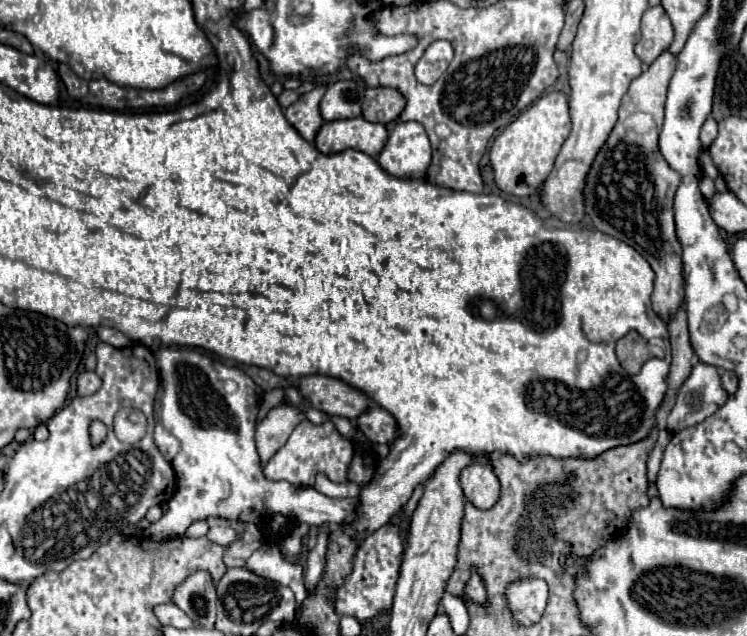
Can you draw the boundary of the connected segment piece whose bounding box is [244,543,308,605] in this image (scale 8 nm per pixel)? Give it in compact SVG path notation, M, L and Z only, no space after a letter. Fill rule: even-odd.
M264 543L260 549L256 549L244 563L244 567L264 579L276 581L278 585L286 585L294 591L296 603L302 605L308 597L304 589L304 567L298 563L290 563L282 557L278 545Z

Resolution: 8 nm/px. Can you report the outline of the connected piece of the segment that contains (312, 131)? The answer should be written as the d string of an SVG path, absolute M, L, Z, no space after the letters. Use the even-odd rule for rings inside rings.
M316 85L312 91L304 93L296 103L292 103L284 115L288 119L288 123L306 139L306 141L314 141L320 125L322 125L322 117L320 117L320 99L324 95L326 87L324 85Z

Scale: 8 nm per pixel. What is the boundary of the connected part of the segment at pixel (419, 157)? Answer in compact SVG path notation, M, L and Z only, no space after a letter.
M398 122L389 133L378 163L394 177L424 177L432 159L432 147L422 124Z

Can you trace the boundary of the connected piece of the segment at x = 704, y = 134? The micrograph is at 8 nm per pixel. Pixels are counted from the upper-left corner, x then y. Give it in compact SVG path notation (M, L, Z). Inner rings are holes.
M708 117L706 123L702 125L702 131L700 131L700 141L702 141L702 149L708 149L712 145L712 141L716 139L716 133L718 133L718 123Z

